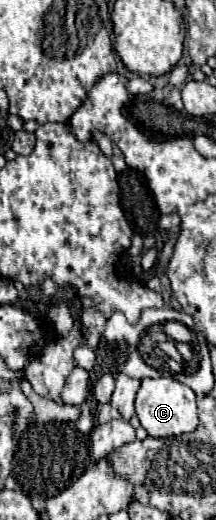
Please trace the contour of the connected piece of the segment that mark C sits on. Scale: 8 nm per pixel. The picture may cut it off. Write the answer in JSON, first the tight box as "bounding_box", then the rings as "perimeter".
{"bounding_box":[136,377,198,437],"perimeter":[[[170,377],[142,379],[142,387],[136,393],[136,415],[150,437],[178,437],[194,431],[198,425],[194,391]]]}

